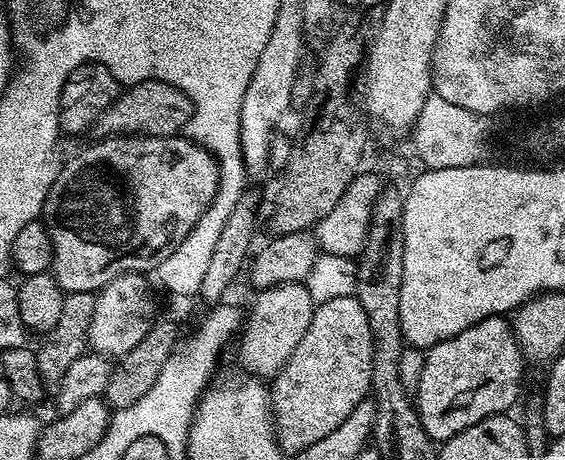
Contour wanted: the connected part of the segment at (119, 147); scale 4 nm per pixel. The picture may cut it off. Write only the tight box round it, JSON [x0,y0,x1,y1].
[41,134,219,294]

